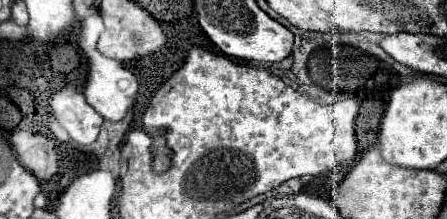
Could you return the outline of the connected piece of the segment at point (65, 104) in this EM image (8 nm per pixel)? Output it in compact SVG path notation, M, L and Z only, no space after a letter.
M64 88L52 96L50 106L56 120L74 142L92 144L98 138L102 118L92 106L86 104L82 92L76 92L74 88Z

